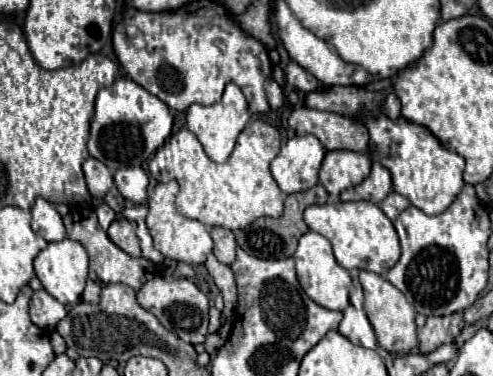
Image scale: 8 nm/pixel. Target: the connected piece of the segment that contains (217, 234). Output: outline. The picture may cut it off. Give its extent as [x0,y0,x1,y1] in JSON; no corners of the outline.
[210,227,236,265]

